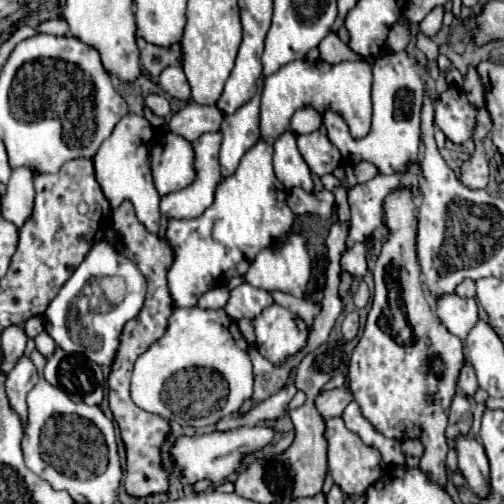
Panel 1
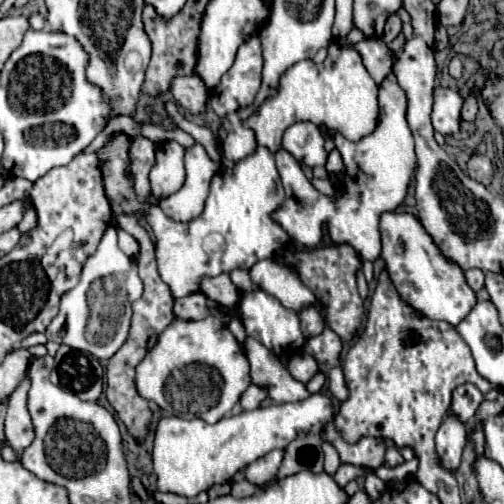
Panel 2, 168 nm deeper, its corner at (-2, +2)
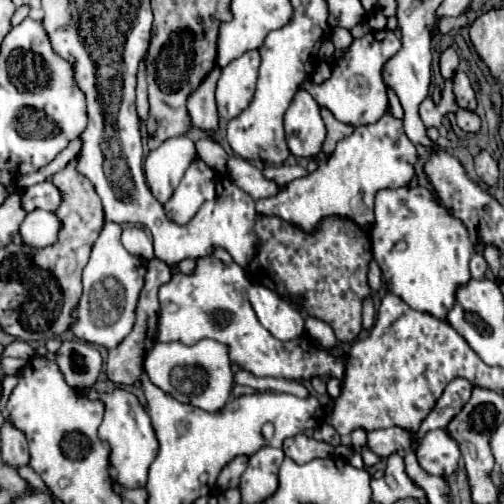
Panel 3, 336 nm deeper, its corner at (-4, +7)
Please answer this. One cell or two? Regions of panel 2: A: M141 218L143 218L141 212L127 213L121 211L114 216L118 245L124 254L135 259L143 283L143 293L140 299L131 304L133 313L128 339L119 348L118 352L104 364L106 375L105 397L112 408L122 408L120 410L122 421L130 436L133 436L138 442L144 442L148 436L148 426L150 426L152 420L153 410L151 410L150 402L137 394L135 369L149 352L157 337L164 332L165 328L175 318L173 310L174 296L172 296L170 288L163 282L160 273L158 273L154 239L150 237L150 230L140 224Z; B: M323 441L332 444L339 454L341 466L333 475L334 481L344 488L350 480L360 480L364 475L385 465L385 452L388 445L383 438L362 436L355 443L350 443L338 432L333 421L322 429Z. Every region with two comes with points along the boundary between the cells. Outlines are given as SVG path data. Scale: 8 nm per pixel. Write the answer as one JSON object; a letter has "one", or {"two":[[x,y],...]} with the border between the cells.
{"A":{"two":[[117,229],[124,229],[137,242],[138,251],[135,258]]},"B":{"two":[[341,464],[348,463],[365,468],[368,471]]}}

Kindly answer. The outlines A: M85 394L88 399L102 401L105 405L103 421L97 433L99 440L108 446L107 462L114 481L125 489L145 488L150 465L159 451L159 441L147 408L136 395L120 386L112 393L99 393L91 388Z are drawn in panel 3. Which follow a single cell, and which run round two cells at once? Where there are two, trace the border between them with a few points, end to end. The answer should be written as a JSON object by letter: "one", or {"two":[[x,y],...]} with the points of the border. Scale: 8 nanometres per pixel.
{"A":"one"}

